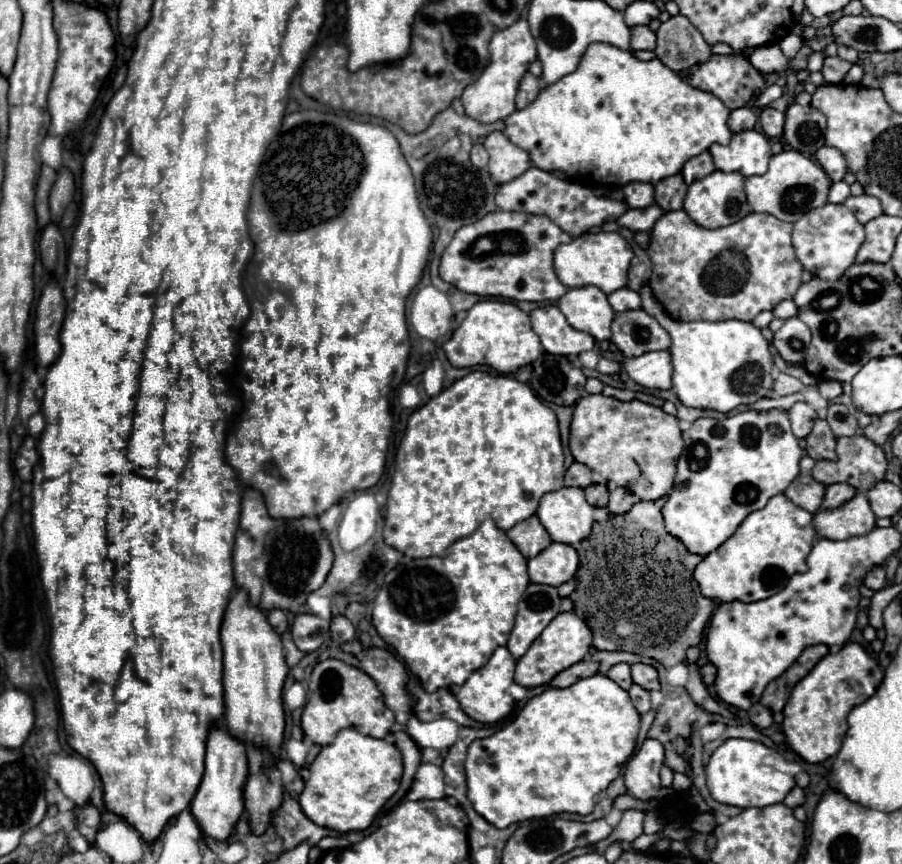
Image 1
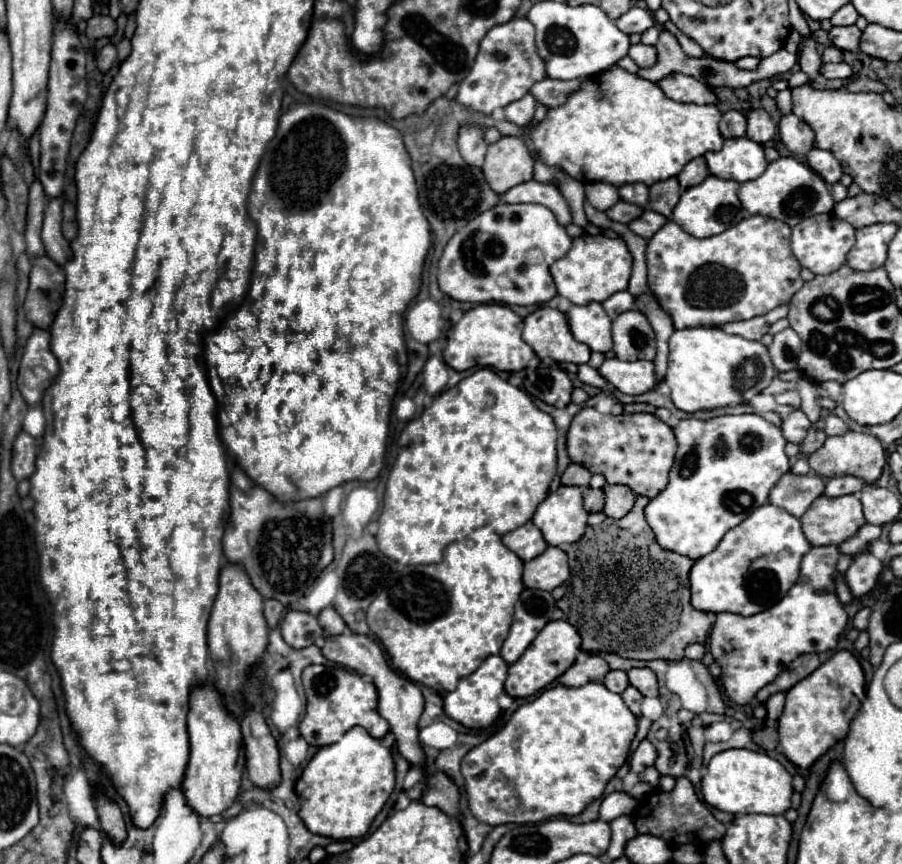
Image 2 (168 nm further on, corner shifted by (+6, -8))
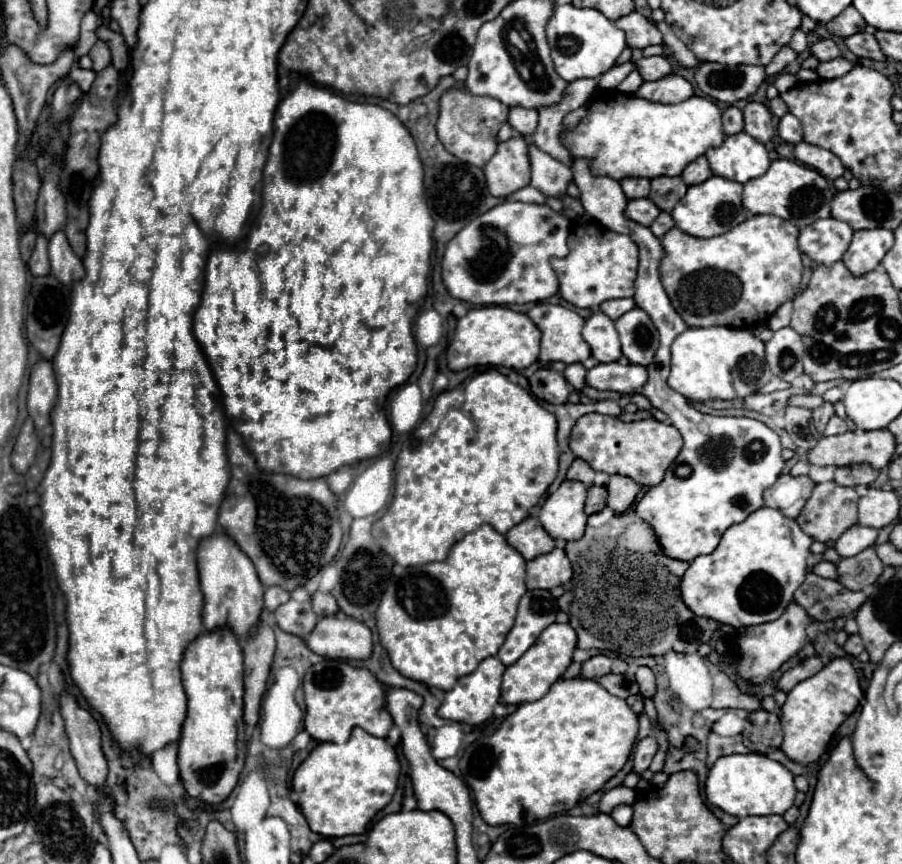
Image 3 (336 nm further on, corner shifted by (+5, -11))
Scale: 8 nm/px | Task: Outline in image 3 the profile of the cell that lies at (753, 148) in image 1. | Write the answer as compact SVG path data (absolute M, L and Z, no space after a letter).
M744 131L726 137L720 147L708 149L706 157L710 161L710 169L714 175L738 183L762 177L770 167L770 157L766 147L754 141Z

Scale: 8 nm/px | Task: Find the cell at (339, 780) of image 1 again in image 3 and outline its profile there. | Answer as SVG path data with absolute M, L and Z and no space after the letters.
M354 727L346 743L318 743L308 759L296 769L292 787L298 793L298 805L310 829L322 837L334 839L344 835L360 835L372 817L390 803L398 783L400 763L394 747L386 739L374 737Z

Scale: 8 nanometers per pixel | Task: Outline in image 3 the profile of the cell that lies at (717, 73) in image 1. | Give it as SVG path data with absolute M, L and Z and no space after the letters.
M672 73L658 81L642 83L642 87L634 95L654 103L682 103L694 95L694 89L684 77Z

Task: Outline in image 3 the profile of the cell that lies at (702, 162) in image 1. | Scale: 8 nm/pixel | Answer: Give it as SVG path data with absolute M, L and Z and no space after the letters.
M698 157L696 161L692 161L684 171L682 171L682 181L690 187L690 185L698 185L706 179L712 177L712 171L710 171L710 165L708 165L708 159L706 157Z

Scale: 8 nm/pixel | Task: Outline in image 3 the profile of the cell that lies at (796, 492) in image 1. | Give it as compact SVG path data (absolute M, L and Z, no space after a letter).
M790 473L780 475L778 481L764 491L764 503L766 507L778 509L782 515L796 519L810 499L810 493L814 489L814 481L806 475L794 477Z

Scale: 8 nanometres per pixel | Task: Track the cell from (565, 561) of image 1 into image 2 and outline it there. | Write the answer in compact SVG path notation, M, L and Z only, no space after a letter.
M549 546L543 554L525 562L523 584L527 588L551 592L553 588L561 586L567 578L569 578L567 554L557 546Z

